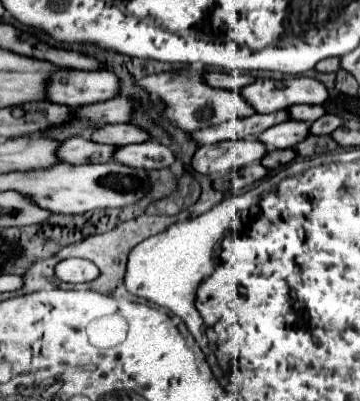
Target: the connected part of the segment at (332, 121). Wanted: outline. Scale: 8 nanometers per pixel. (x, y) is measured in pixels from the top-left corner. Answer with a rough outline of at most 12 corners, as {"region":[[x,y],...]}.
{"region":[[323,115],[311,123],[313,135],[331,135],[341,125],[341,117]]}

